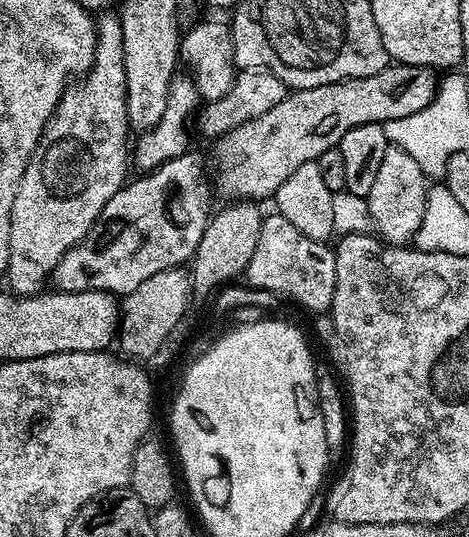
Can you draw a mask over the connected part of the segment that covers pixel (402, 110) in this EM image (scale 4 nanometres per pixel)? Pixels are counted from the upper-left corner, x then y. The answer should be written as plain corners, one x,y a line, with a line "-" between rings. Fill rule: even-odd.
396,63
381,69
378,73
374,73
374,77
362,77
361,79
347,79
341,83
331,83
330,85
318,85
312,89
305,91
292,91
282,101
278,101
278,105
274,105
272,109
266,109
260,115
255,115
252,119
243,119
236,126
228,128
215,140
216,143
212,147
212,167
216,170
216,191
228,201
261,201
267,197
275,196
278,185
282,185
282,181
286,181
286,177
290,177
290,173
294,173
294,169
298,169
298,165
303,163
311,163
320,158
322,153
326,153
326,149
337,146
340,139
349,131
358,125
366,125
367,123
383,123
387,119
397,119
398,117
410,117
410,113
418,113
418,109
425,107
429,101
436,95
438,86
438,75
431,67
415,67
414,65
406,65
405,63

